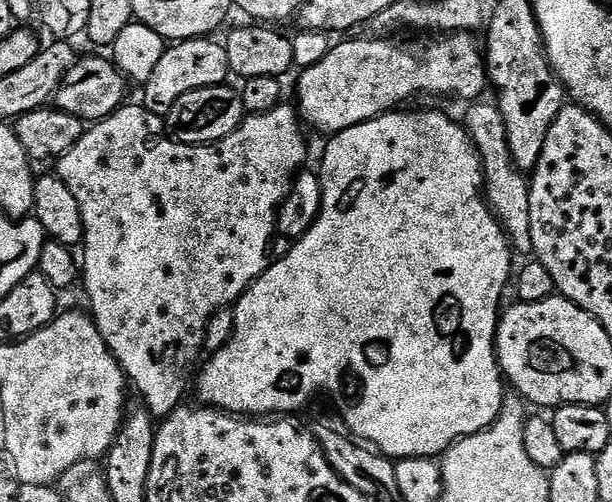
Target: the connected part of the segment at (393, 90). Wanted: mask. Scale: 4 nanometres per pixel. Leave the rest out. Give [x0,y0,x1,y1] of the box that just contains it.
[296,33,487,136]

